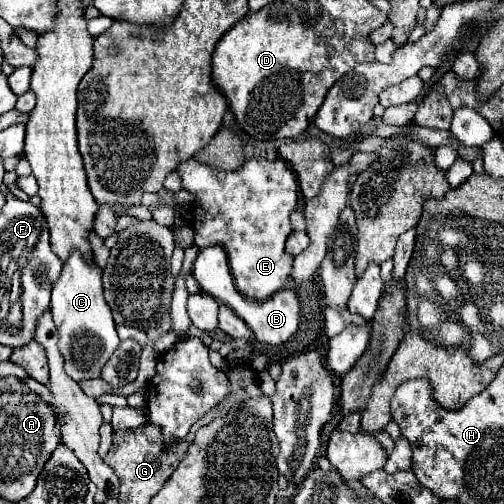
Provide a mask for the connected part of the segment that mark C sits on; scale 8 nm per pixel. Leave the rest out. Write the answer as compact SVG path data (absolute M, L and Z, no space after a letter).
M73 251L53 285L51 313L59 329L59 349L65 359L65 371L75 381L99 377L103 365L119 345L113 315L103 297L101 273L101 267L93 259L85 259L79 251Z

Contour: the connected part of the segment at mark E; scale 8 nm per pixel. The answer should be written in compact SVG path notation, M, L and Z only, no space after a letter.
M253 157L235 171L219 171L217 167L207 167L205 163L187 159L179 163L177 173L183 181L183 189L195 197L195 201L191 203L191 213L193 213L191 227L195 231L195 245L199 249L209 245L225 247L235 285L245 297L267 299L279 289L283 289L293 267L293 255L285 253L285 239L293 231L289 223L289 215L297 207L297 199L299 199L299 191L297 191L299 185L295 183L295 173L289 167L289 163L283 159L269 161L265 157Z

